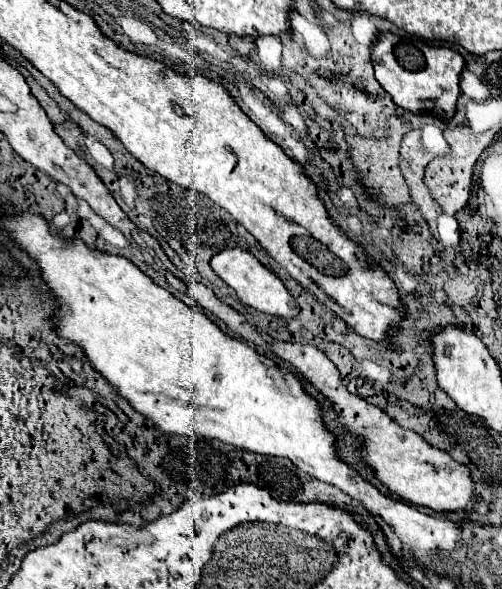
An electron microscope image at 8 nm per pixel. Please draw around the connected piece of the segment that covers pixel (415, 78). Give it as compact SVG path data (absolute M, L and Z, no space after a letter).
M379 33L371 49L371 61L375 69L375 79L399 107L411 113L429 113L437 107L447 117L453 117L461 93L459 77L465 67L465 61L457 51L449 47L427 45L419 37Z

